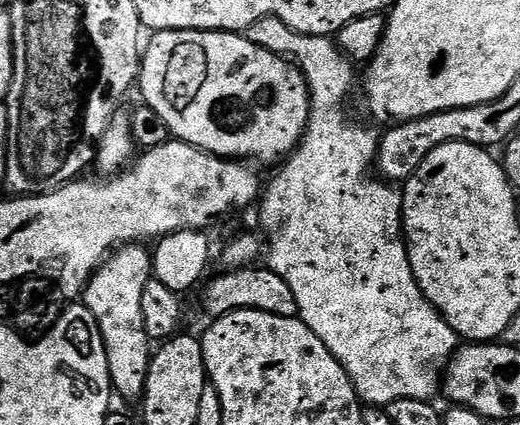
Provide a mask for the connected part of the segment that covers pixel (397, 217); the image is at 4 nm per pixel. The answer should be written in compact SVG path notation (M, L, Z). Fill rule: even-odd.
M273 18L256 22L244 35L261 48L292 58L310 87L310 123L305 137L260 196L261 231L268 237L269 269L287 282L296 298L298 316L342 363L363 405L389 406L397 400L429 401L434 398L430 396L439 395L444 365L458 351L460 337L426 299L412 274L402 231L401 191L393 183L382 178L373 180L366 173L375 167L380 136L377 131L346 121L342 103L354 88L355 65L342 55L333 39L302 36Z

